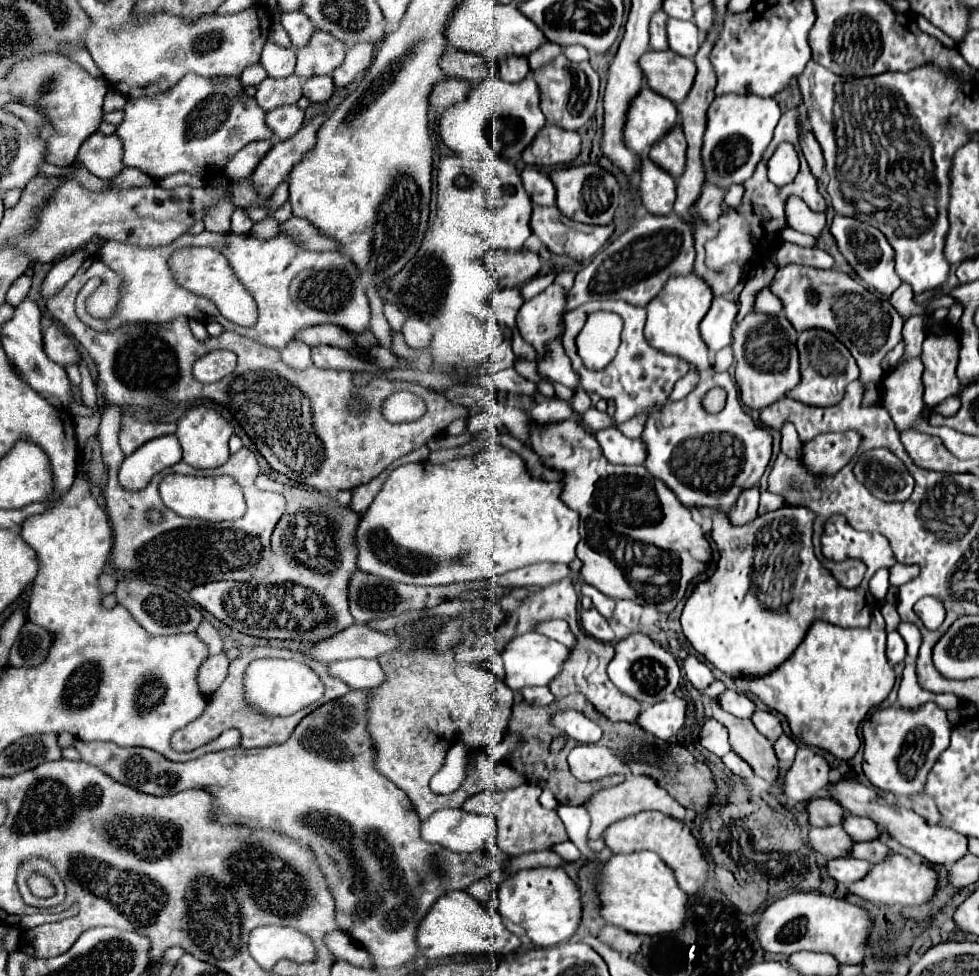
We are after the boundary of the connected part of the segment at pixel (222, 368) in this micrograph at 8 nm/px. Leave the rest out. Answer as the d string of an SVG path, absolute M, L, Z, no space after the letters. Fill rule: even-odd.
M213 350L193 364L193 376L203 382L217 382L235 370L237 356L229 350Z

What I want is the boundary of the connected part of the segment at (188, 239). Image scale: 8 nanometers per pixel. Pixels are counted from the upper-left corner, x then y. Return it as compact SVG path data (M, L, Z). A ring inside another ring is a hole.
M201 232L201 234L183 234L179 240L171 242L169 246L159 246L159 248L137 248L137 246L131 246L131 244L121 244L121 242L105 242L101 248L99 248L99 260L105 262L115 274L121 276L121 298L119 298L119 306L117 306L117 312L115 316L107 318L107 320L113 320L117 322L117 326L125 324L125 322L147 322L149 318L161 318L161 322L157 324L165 324L165 322L171 322L175 316L187 316L187 318L195 318L195 320L203 320L203 322L219 322L223 328L227 330L233 330L237 334L243 334L247 338L255 338L255 342L259 344L265 344L265 346L271 346L271 348L285 348L287 342L279 342L279 336L267 332L267 324L261 324L261 316L259 316L259 322L253 326L253 328L241 328L241 326L235 326L231 324L229 320L225 320L219 310L215 308L213 302L209 302L207 298L201 298L201 296L195 296L183 288L179 288L173 278L171 278L171 272L167 268L167 258L179 250L179 248L185 248L185 246L209 246L213 248L213 238L217 238L213 232Z

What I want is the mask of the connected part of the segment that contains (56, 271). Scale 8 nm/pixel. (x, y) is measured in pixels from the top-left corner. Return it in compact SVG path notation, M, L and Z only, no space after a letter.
M76 250L69 257L54 264L43 281L42 296L48 299L58 294L63 286L75 275L87 257L88 255L84 250Z

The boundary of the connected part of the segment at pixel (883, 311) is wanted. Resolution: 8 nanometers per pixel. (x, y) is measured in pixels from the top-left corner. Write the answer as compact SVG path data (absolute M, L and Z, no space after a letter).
M787 264L777 270L777 276L769 288L781 300L785 316L797 332L807 328L823 328L833 332L853 354L861 370L861 378L879 378L881 382L883 370L879 364L885 354L901 342L903 318L893 310L889 300L873 294L851 276L837 270L819 270L821 282L813 282L809 270L811 268L799 264Z

